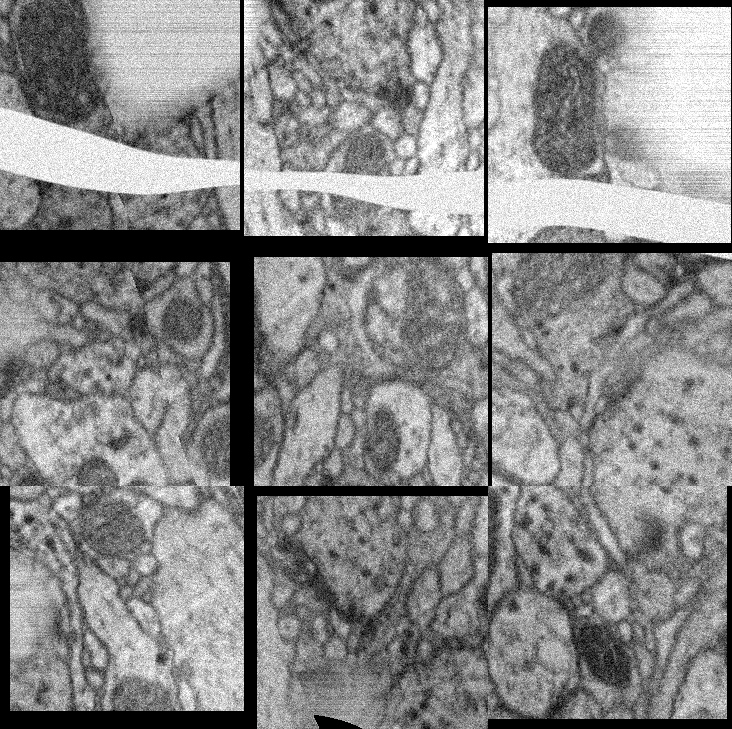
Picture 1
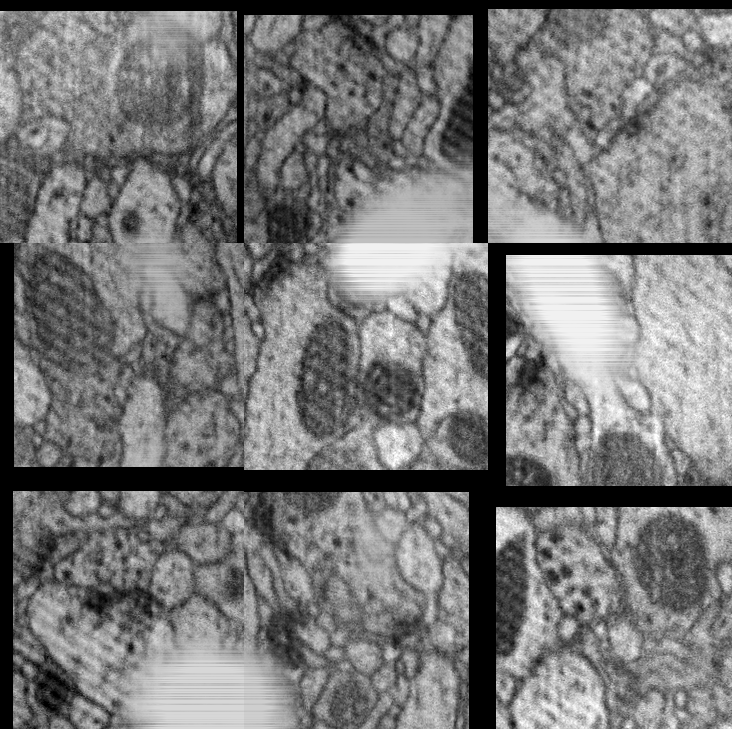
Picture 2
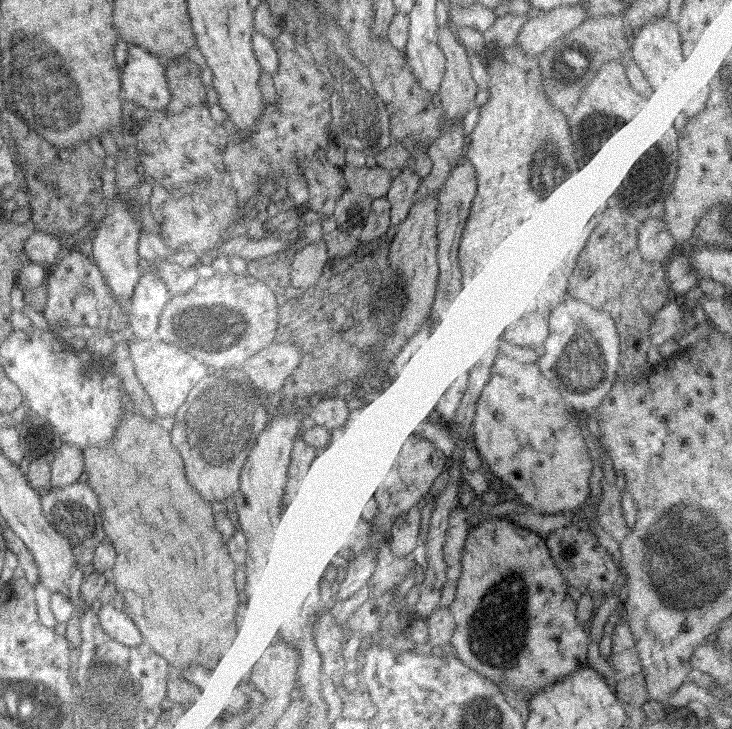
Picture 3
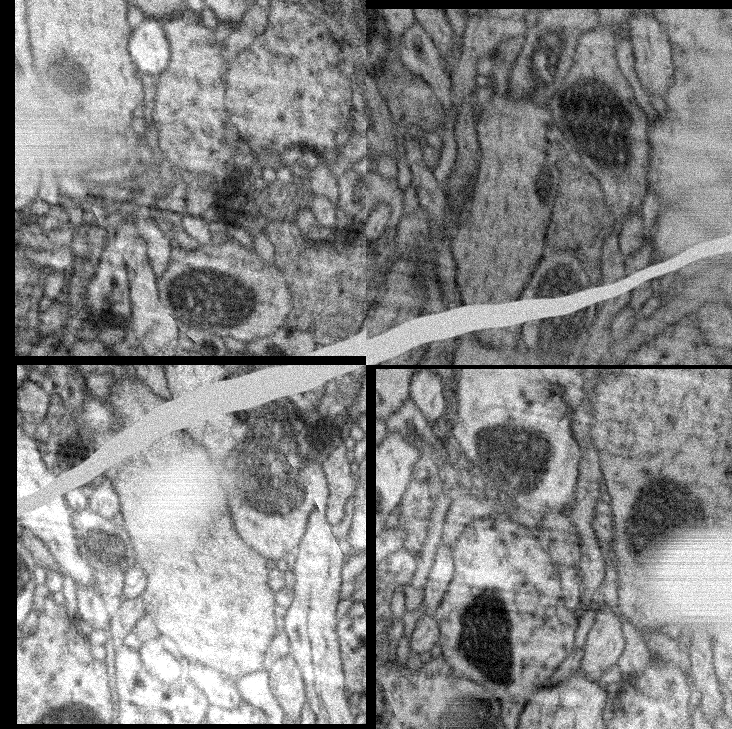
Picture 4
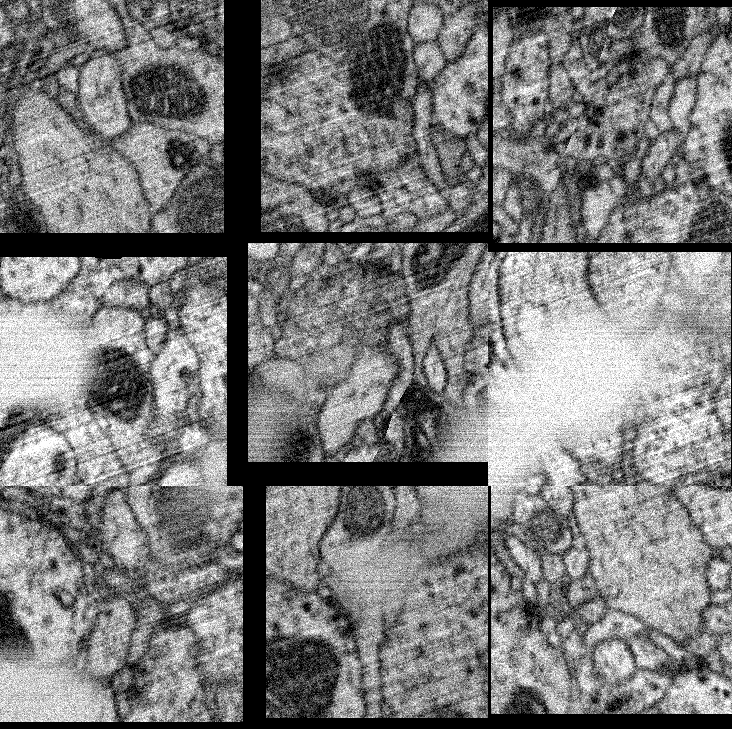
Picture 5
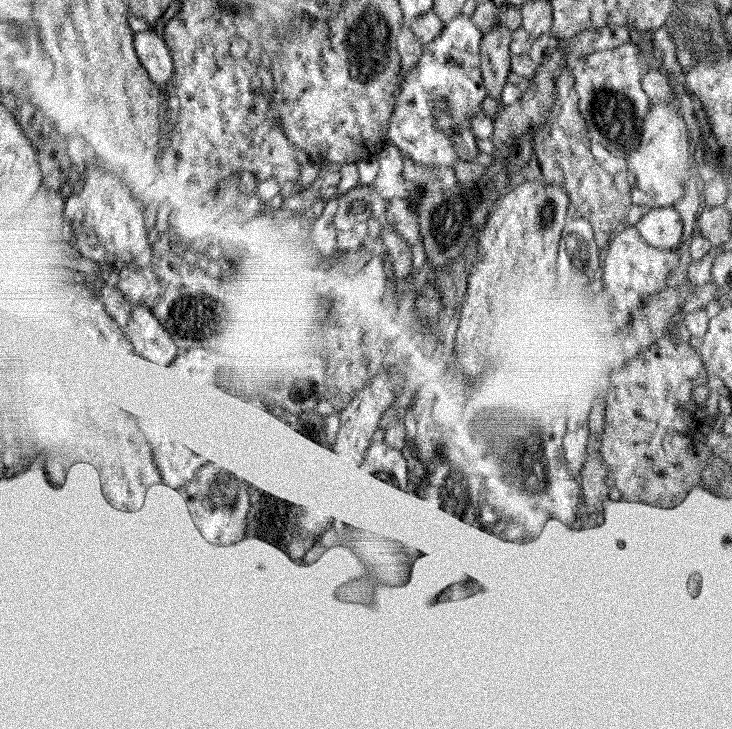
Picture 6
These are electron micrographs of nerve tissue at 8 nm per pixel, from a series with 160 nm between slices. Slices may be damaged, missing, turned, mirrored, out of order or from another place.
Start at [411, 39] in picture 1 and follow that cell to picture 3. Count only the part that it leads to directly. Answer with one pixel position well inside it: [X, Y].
[427, 60]

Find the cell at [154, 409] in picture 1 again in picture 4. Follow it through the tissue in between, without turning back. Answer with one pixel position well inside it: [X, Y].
[159, 245]

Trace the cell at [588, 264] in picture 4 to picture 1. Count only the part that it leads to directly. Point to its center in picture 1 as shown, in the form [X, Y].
[570, 297]

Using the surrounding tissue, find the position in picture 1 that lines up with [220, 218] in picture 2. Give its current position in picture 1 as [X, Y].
[472, 456]

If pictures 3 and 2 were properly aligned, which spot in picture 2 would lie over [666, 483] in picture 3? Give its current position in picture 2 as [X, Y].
[637, 228]

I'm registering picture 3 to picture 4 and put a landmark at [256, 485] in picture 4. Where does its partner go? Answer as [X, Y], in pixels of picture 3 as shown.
[199, 439]

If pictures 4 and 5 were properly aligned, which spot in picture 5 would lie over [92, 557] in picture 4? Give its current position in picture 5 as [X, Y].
[544, 540]

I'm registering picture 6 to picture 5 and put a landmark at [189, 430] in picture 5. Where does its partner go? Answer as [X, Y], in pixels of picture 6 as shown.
[681, 177]

